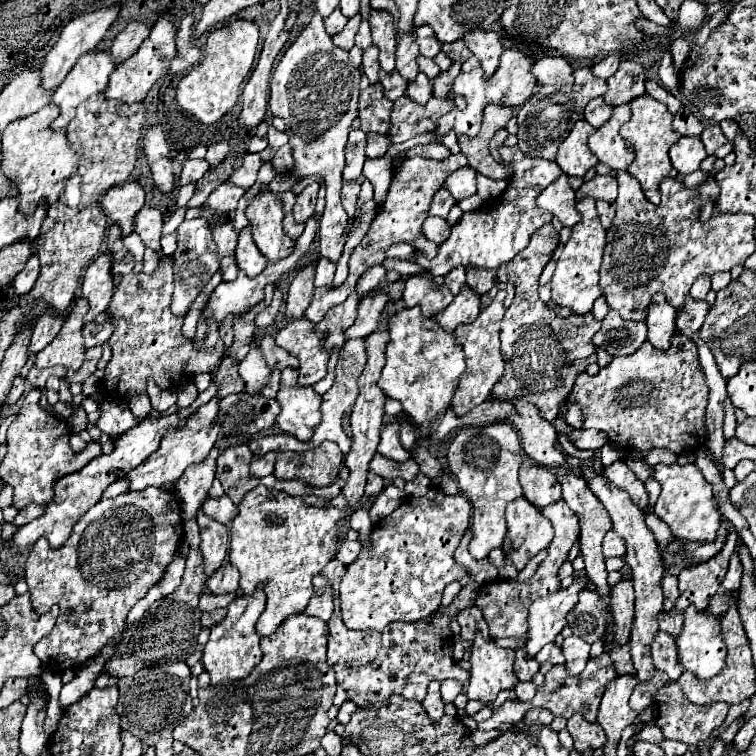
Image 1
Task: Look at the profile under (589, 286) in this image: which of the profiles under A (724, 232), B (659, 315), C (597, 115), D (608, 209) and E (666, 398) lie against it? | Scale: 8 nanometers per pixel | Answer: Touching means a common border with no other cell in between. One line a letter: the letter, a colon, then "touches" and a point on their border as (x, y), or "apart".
A: touches (602, 262)
B: apart
C: apart
D: touches (599, 216)
E: apart

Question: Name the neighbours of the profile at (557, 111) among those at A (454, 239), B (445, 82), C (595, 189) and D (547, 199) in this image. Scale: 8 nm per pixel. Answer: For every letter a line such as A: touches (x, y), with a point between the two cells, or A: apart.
A: touches (531, 156)
B: apart
C: apart
D: apart

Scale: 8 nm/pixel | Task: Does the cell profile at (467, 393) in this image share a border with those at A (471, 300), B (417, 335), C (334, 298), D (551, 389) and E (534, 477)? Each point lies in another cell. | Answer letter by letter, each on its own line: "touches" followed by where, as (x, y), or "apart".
A: touches (469, 322)
B: touches (465, 366)
C: apart
D: touches (500, 353)
E: apart

